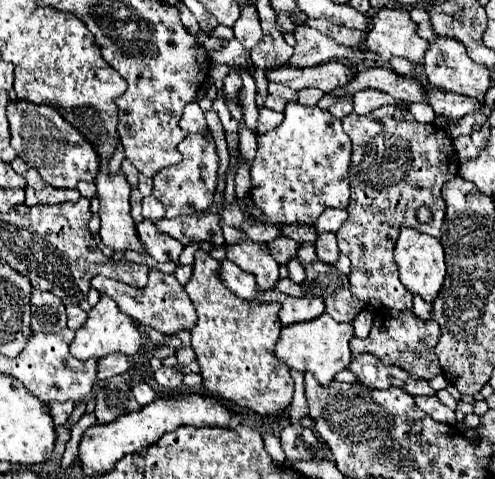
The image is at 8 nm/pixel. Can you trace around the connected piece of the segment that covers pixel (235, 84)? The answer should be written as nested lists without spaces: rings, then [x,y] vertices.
[[[230,70],[230,74],[228,74],[226,80],[224,80],[224,92],[226,92],[226,96],[236,100],[240,88],[242,88],[242,78],[240,78],[240,74],[238,74],[236,70]]]

